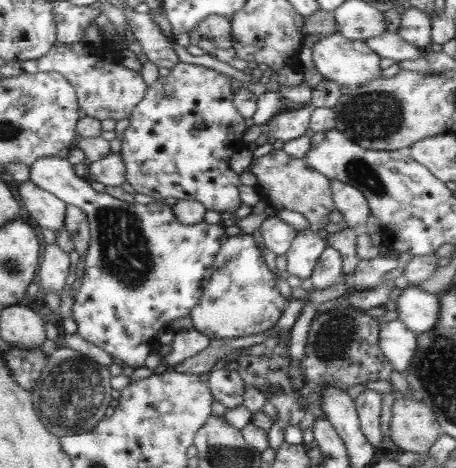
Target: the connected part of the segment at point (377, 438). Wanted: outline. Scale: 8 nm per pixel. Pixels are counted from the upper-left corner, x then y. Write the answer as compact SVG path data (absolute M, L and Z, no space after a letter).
M366 389L354 399L354 407L358 412L362 432L377 450L381 449L380 445L384 439L380 430L380 407L385 401L387 400L372 389Z

